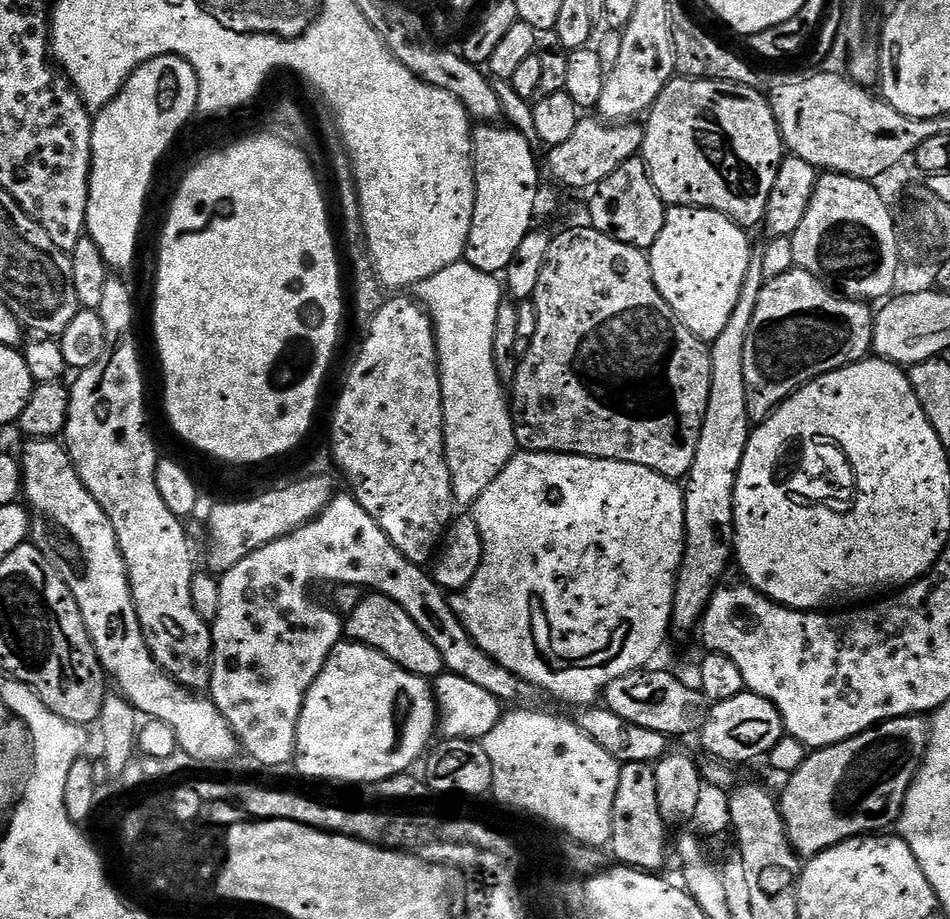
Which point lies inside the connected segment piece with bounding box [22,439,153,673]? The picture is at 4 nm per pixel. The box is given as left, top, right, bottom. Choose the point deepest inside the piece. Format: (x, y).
(72, 531)

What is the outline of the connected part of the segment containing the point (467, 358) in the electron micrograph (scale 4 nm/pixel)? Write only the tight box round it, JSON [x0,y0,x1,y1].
[414,262,518,506]

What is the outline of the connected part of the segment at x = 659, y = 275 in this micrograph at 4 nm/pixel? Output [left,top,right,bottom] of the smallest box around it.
[647,206,754,341]

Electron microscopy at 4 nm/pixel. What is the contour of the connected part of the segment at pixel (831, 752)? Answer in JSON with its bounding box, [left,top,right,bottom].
[778,715,930,858]

